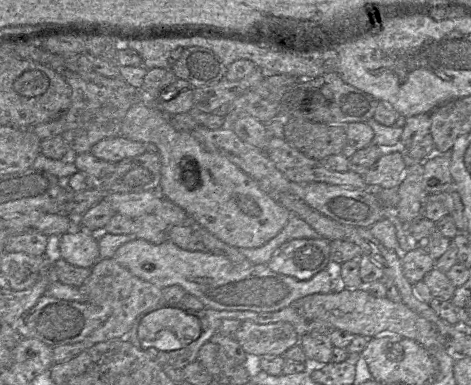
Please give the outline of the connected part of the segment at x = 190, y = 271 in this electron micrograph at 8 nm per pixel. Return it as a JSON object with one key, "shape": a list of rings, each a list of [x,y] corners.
{"shape":[[[134,237],[121,245],[112,258],[139,279],[161,289],[179,285],[187,294],[197,297],[206,308],[215,310],[275,312],[302,297],[335,290],[334,279],[325,269],[309,280],[297,280],[272,271],[266,264],[253,264],[248,260],[234,263],[221,255],[183,250],[170,240],[153,244]]]}

